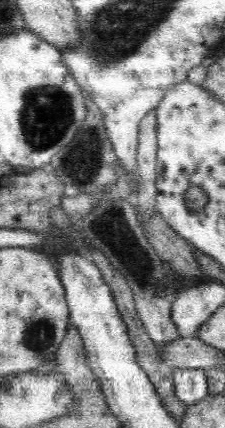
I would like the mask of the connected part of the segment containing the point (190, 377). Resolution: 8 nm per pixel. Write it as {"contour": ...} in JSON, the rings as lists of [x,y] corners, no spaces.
{"contour":[[[176,369],[173,373],[174,395],[189,407],[208,396],[206,369]]]}

